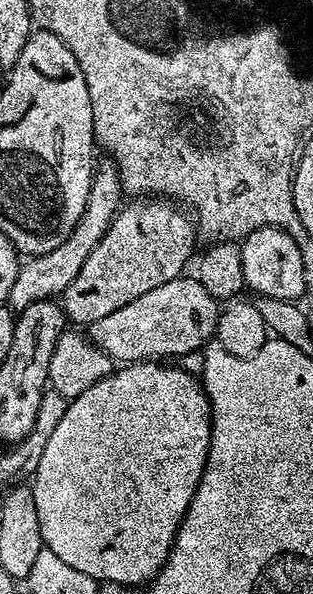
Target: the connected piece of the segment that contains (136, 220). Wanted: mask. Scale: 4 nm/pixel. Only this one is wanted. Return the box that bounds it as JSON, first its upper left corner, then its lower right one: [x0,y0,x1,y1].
[64,201,198,325]

